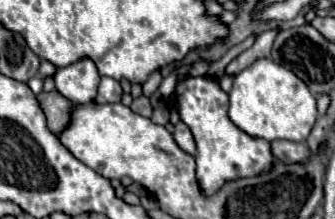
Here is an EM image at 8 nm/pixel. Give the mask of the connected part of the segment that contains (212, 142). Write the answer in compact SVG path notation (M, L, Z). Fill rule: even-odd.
M191 77L177 83L175 99L179 103L181 121L191 129L195 143L197 143L197 181L199 189L211 197L215 195L225 183L237 181L243 177L257 177L267 173L275 165L275 157L271 153L271 145L265 139L251 139L245 131L239 131L235 123L231 123L227 115L229 99L227 93L221 91L219 83L211 77Z

